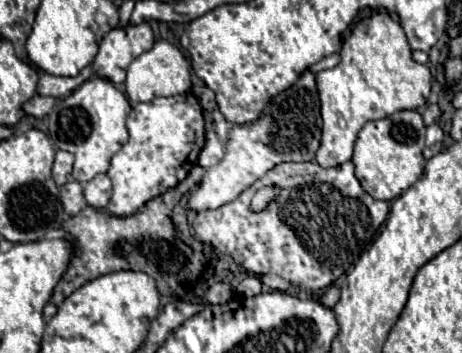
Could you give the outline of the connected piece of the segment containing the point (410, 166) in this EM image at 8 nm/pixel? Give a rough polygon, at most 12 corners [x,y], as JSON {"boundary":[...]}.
{"boundary":[[418,111],[368,121],[356,179],[374,199],[400,197],[424,171]]}

